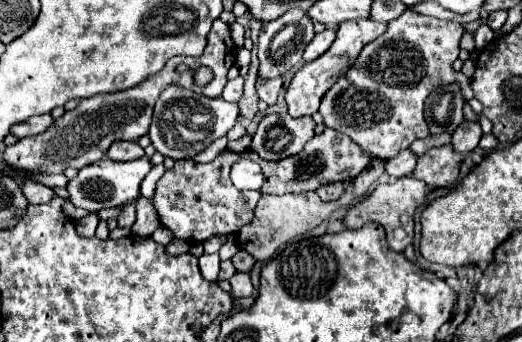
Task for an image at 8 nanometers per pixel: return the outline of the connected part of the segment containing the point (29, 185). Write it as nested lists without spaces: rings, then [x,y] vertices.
[[[25,180],[21,184],[21,192],[25,192],[25,198],[29,204],[43,204],[43,202],[49,202],[53,198],[51,188],[37,184],[37,182],[31,182],[31,180]]]

